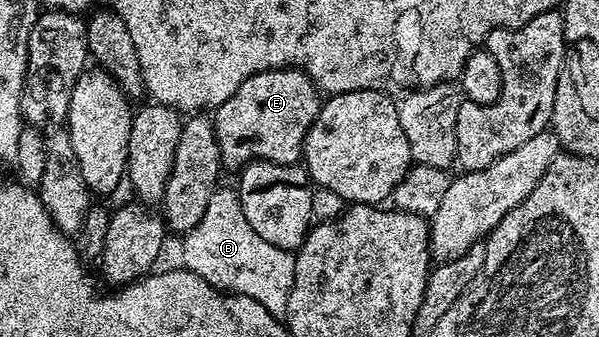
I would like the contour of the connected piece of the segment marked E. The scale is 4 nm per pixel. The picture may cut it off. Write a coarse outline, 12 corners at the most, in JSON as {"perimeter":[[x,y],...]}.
{"perimeter":[[298,68],[213,109],[221,167],[299,163],[323,103]]}

